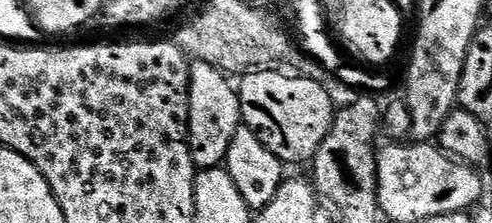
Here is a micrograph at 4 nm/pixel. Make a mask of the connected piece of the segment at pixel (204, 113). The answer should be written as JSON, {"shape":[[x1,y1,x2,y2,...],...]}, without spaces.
{"shape":[[192,64,189,72,189,141,193,148,193,161,198,168,215,169,215,161,224,164,223,153,229,153,227,143,233,143,237,131,243,125,241,101,238,92,229,84,227,75,209,64]]}

